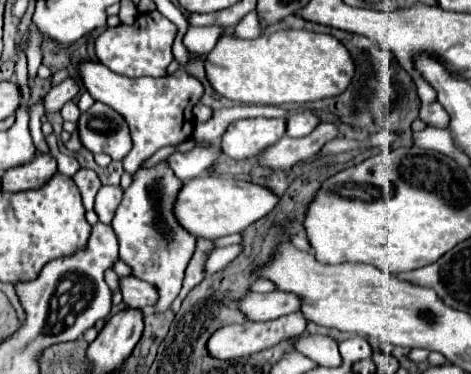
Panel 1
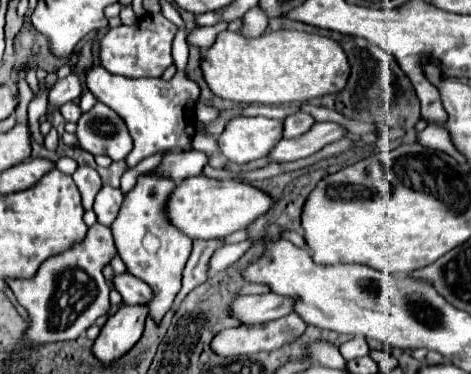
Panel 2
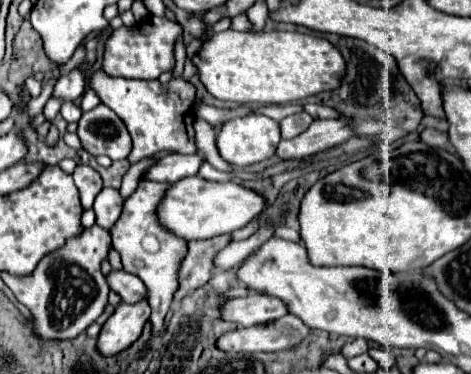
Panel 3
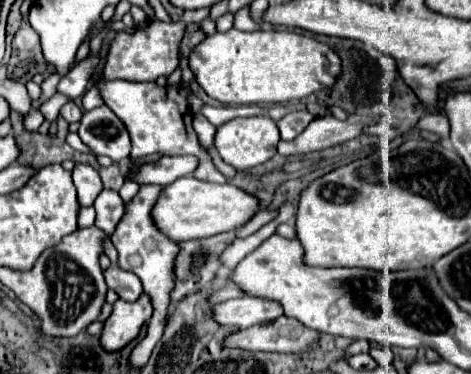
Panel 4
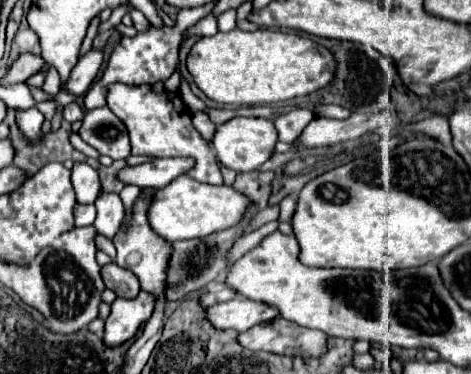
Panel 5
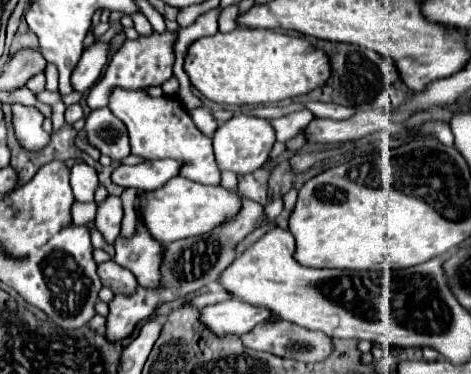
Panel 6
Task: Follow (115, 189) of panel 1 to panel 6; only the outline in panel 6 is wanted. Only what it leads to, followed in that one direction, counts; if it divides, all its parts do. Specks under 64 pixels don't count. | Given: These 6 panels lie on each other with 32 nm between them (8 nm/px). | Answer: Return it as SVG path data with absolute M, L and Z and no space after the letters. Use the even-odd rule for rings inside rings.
M108 196L100 206L96 214L96 228L102 232L104 240L114 246L118 234L120 234L120 222L122 222L122 202L116 196Z

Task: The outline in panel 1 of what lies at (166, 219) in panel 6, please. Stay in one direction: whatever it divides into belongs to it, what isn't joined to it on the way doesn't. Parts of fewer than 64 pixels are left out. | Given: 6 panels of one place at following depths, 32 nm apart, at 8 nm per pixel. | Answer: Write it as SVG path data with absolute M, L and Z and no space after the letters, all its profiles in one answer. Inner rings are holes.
M198 176L182 184L176 194L174 216L186 232L192 232L196 238L220 238L234 232L242 232L252 222L266 216L278 198L268 190L252 182L236 180L236 178L220 178L220 176Z

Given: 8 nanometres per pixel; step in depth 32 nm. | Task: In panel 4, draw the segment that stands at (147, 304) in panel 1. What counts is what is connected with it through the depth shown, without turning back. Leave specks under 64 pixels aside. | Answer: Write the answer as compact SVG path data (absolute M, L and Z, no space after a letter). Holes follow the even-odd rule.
M110 266L104 270L104 280L110 290L114 290L122 300L136 300L142 294L140 278L132 272L124 272L118 266Z

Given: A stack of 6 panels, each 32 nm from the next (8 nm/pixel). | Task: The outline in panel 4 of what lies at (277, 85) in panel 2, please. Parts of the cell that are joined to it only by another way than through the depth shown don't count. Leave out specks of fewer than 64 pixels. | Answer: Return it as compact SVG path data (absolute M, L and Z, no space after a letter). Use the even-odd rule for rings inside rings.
M258 30L216 32L194 46L188 58L200 88L224 104L282 104L334 86L340 74L338 54L322 42L296 32Z

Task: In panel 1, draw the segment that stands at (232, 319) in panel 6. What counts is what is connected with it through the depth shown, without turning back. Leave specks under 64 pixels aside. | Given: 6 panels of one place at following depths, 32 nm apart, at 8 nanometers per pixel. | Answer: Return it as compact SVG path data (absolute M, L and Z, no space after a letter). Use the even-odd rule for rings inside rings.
M268 292L268 294L246 294L238 302L238 310L250 322L266 322L280 318L284 314L296 312L300 298L286 292Z

